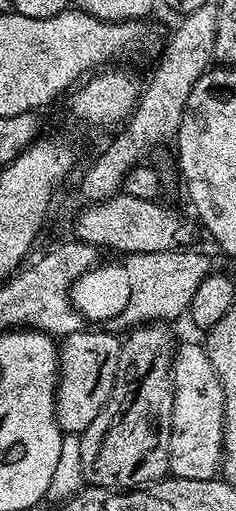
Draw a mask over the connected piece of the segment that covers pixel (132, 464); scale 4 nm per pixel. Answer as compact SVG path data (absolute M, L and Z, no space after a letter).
M144 324L120 341L113 392L97 420L79 439L83 476L92 486L122 492L168 477L167 441L173 416L171 359L177 341L167 329L163 324Z

